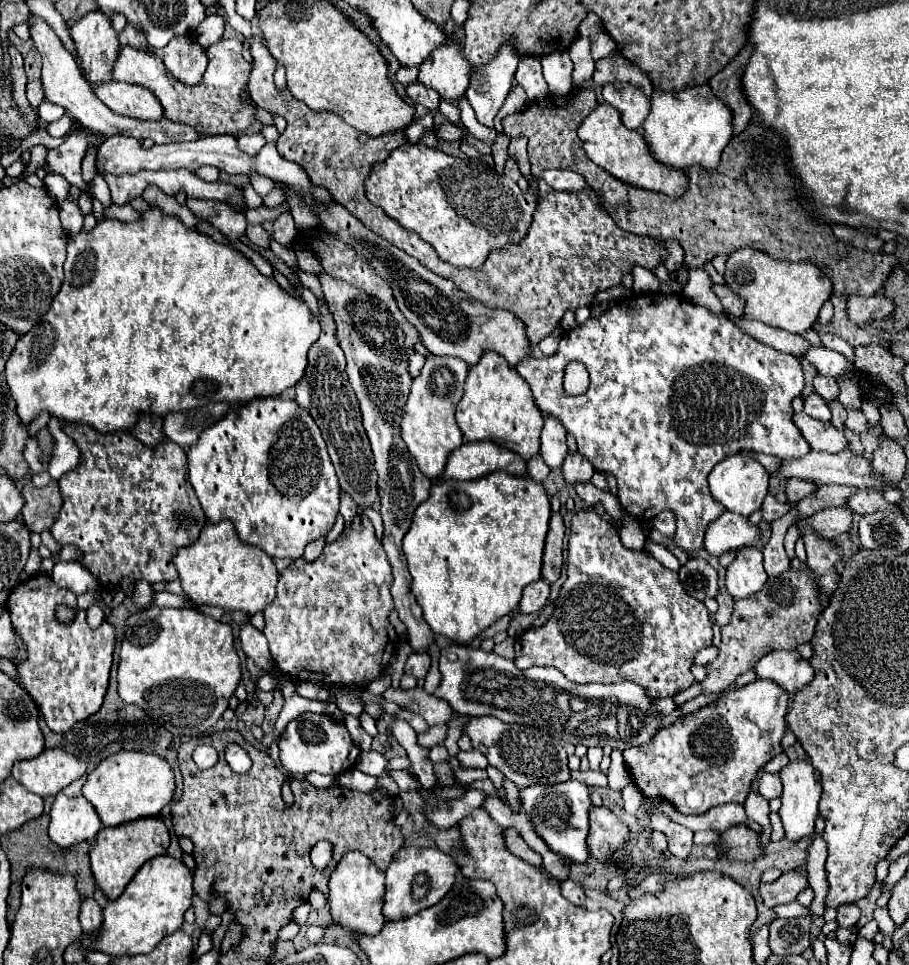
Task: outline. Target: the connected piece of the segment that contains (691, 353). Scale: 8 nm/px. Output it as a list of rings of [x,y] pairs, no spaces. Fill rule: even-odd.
[[[641,293],[641,295],[633,295],[627,301],[623,301],[621,305],[613,305],[609,307],[603,315],[599,315],[597,319],[589,319],[587,323],[567,331],[561,337],[559,349],[555,355],[551,357],[527,357],[521,359],[519,365],[515,367],[515,371],[527,381],[527,385],[531,387],[533,399],[537,409],[543,413],[543,417],[555,417],[559,419],[559,423],[565,427],[567,433],[571,433],[577,439],[577,449],[583,457],[587,457],[587,461],[595,467],[595,471],[603,471],[603,473],[611,473],[617,477],[617,485],[619,485],[619,501],[623,503],[625,511],[633,517],[637,517],[641,523],[651,521],[657,513],[661,511],[673,511],[677,515],[677,533],[675,533],[675,543],[683,549],[695,551],[703,547],[703,535],[707,525],[717,519],[725,509],[711,497],[709,487],[707,487],[707,475],[709,471],[723,461],[727,455],[733,453],[741,453],[741,451],[755,451],[755,453],[767,453],[767,455],[775,455],[775,457],[803,457],[807,455],[807,451],[811,449],[807,445],[807,441],[803,439],[803,435],[799,433],[799,429],[793,425],[793,407],[791,401],[795,397],[801,395],[803,391],[803,373],[801,373],[801,365],[799,359],[787,353],[781,353],[773,347],[767,347],[759,341],[755,341],[751,335],[743,333],[735,323],[731,323],[727,317],[715,317],[711,315],[705,307],[697,307],[691,301],[687,301],[685,297],[679,295],[663,295],[663,293]],[[571,361],[579,361],[587,367],[589,371],[589,387],[585,393],[581,395],[567,395],[563,389],[563,375],[565,375],[565,367]]]

